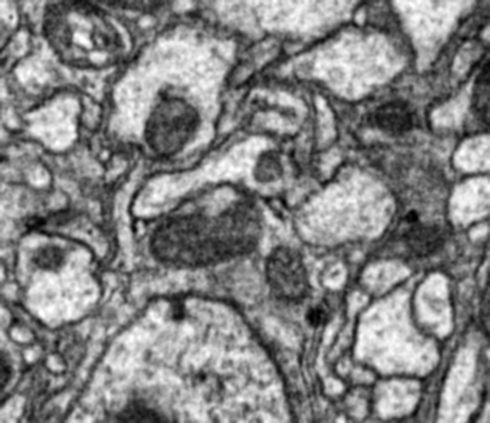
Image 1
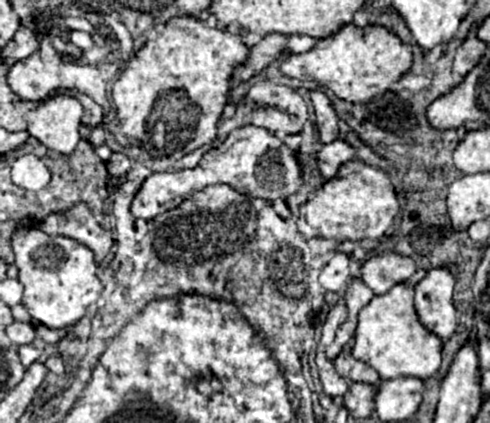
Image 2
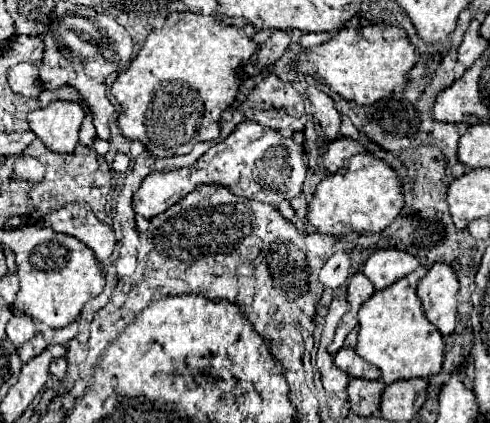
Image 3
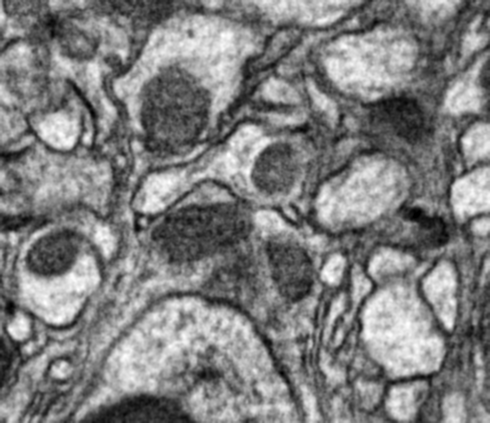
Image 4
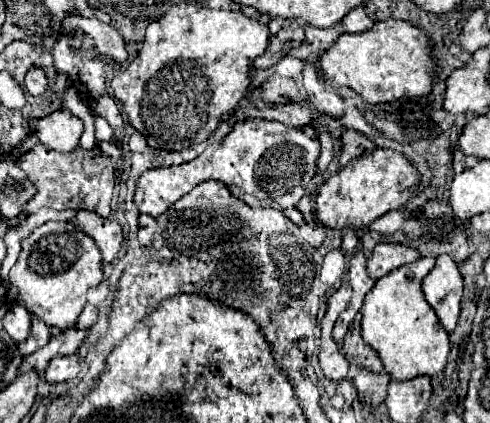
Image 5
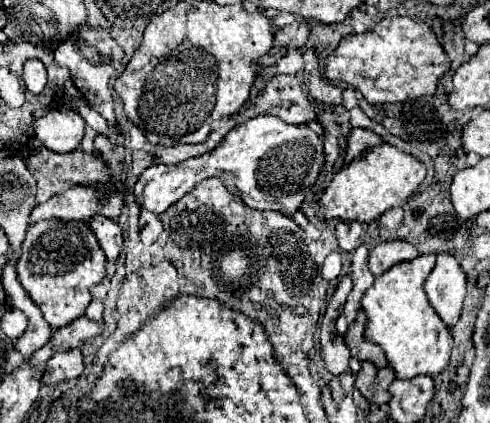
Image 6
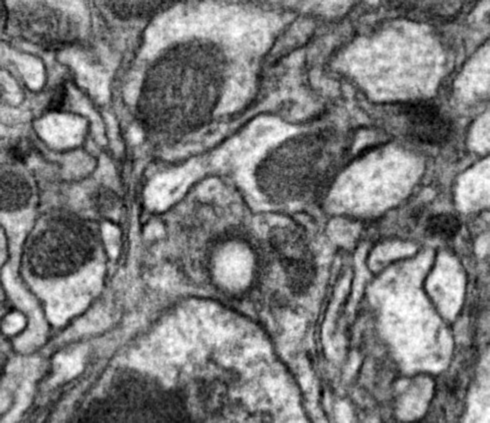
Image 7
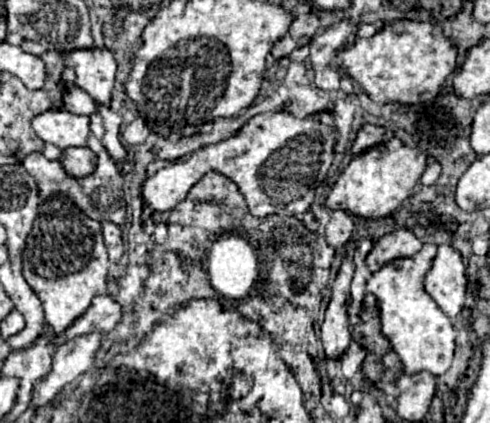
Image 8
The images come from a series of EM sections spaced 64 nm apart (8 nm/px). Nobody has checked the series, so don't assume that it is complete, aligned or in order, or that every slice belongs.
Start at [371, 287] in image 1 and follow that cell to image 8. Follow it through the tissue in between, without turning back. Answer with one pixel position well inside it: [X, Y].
[402, 243]

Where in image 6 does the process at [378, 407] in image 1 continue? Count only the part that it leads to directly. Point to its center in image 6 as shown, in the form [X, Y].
[409, 399]

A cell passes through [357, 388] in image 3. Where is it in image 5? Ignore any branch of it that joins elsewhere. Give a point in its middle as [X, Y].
[372, 388]

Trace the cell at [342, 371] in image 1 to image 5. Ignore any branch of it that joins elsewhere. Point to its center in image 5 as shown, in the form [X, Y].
[358, 353]

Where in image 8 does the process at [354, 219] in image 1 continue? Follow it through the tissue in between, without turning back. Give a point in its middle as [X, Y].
[376, 182]

